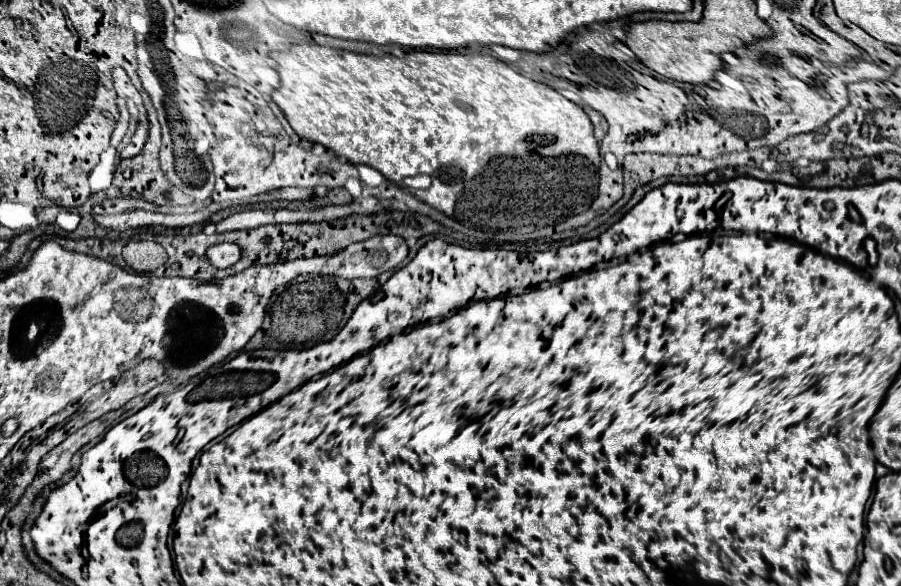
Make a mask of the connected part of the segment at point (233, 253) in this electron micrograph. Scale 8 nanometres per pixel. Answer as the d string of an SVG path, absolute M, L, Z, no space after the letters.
M218 243L218 245L208 247L206 257L214 267L228 269L230 265L234 265L242 259L242 247L236 243Z

